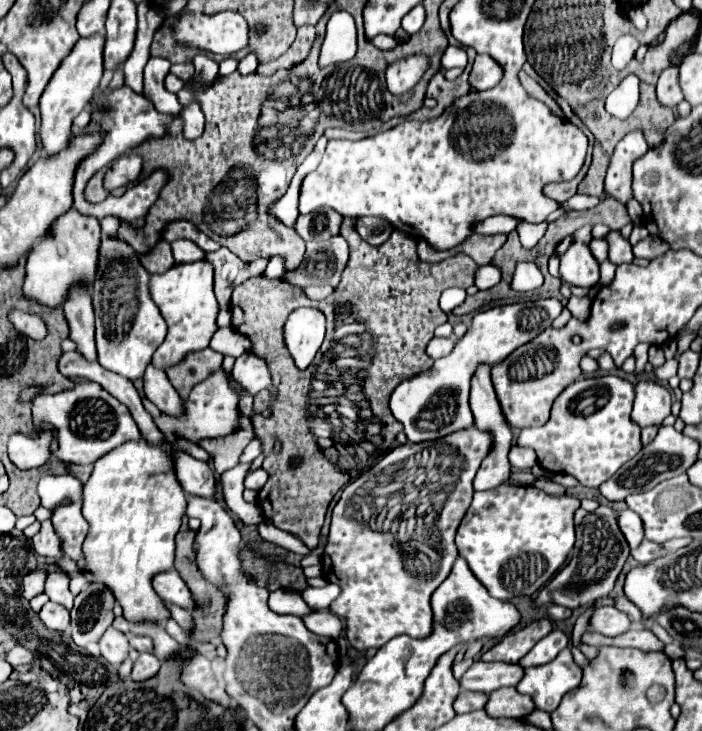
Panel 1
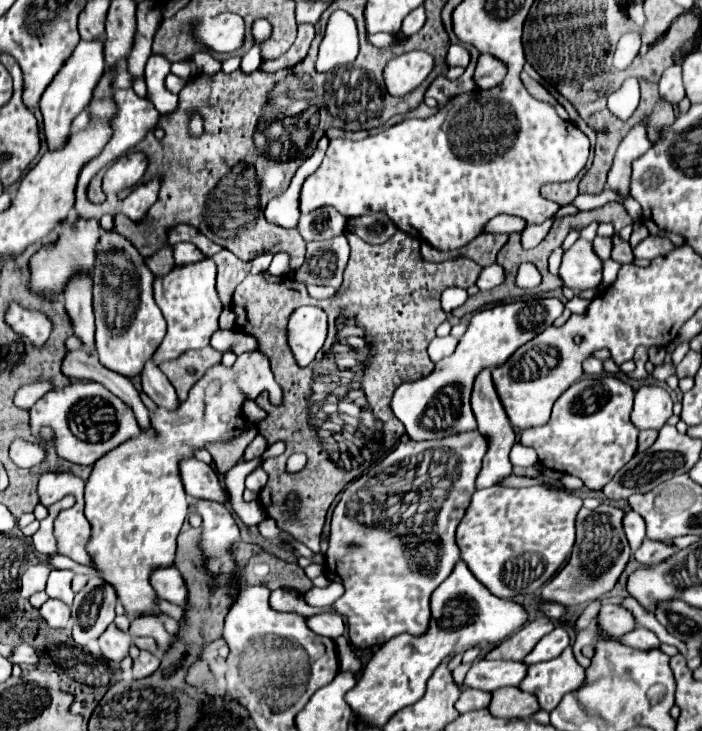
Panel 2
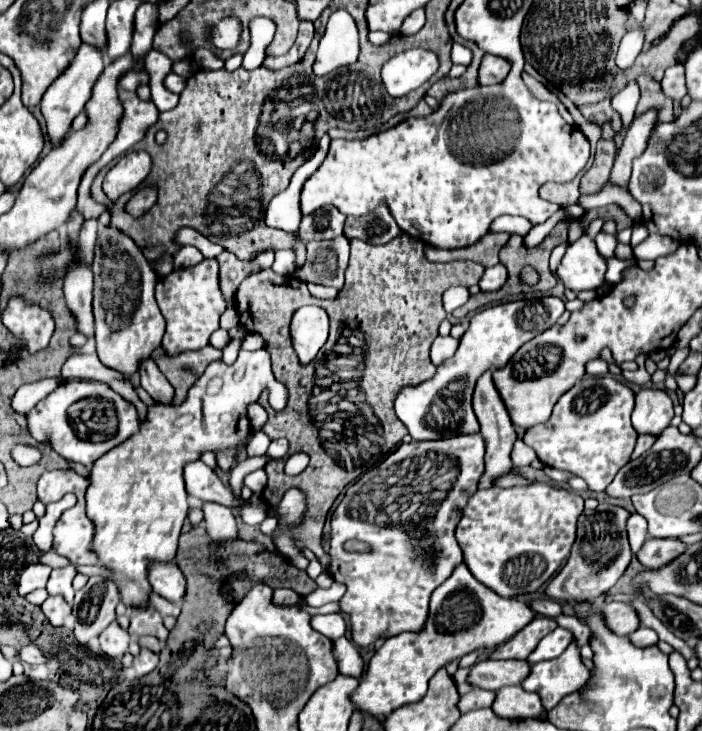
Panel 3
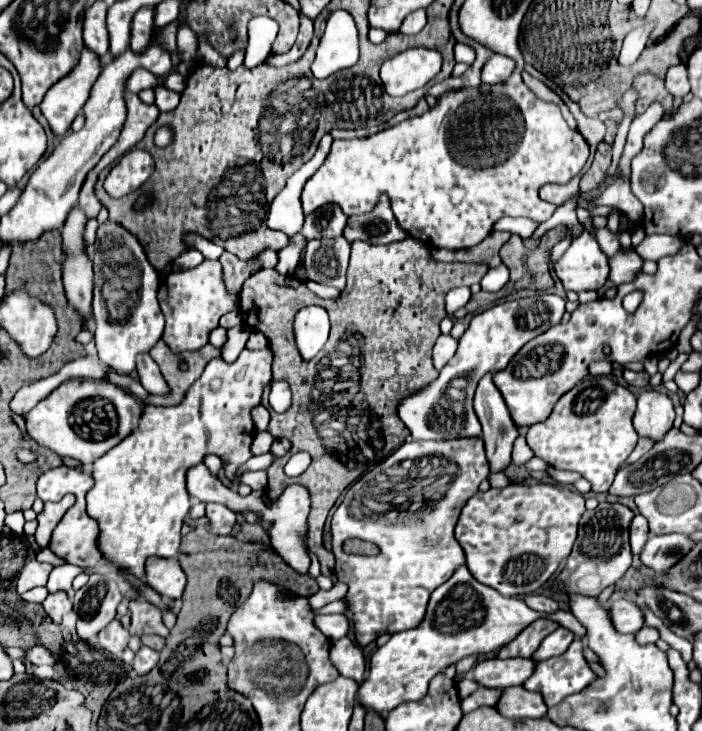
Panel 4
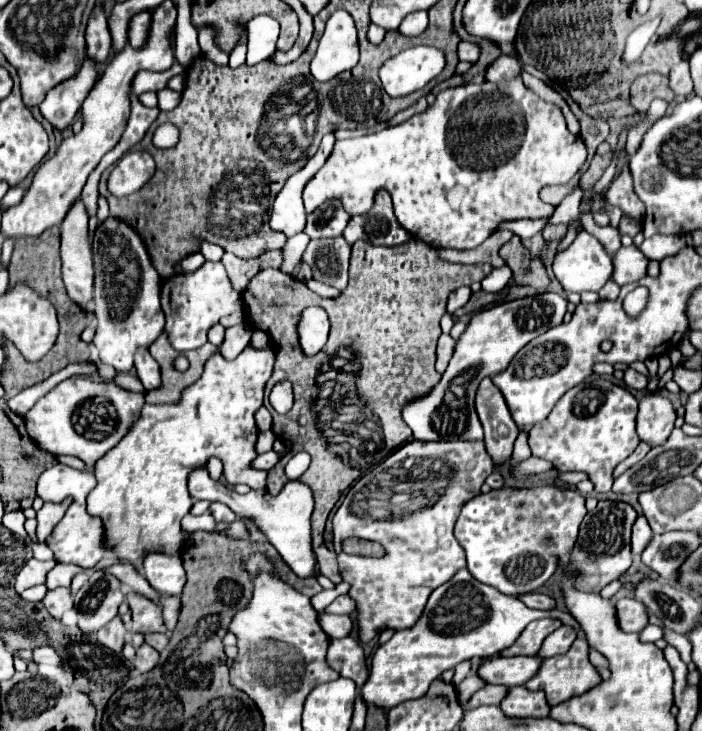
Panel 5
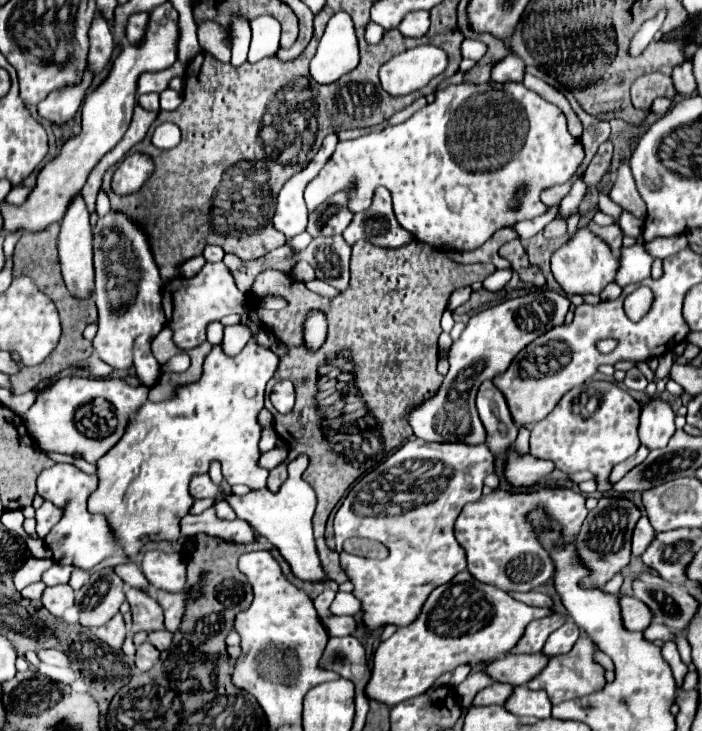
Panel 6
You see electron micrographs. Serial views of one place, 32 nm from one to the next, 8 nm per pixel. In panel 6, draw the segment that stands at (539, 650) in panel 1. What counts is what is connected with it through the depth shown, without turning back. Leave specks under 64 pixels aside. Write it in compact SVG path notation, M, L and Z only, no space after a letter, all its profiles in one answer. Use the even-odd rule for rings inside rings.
M568 620L564 626L560 626L556 632L552 632L548 636L548 640L542 648L542 654L548 658L558 656L558 654L566 654L566 652L570 652L572 644L578 640L578 636L580 636L580 628L572 620Z

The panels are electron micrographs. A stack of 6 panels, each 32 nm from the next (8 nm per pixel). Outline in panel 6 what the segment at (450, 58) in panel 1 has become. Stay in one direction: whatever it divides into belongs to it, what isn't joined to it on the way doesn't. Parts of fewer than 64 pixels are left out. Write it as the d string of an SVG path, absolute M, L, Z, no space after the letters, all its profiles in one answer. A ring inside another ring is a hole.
M476 40L462 42L462 58L470 58L470 60L478 62L480 56L484 56L484 52L486 52L486 46L482 42L476 42Z

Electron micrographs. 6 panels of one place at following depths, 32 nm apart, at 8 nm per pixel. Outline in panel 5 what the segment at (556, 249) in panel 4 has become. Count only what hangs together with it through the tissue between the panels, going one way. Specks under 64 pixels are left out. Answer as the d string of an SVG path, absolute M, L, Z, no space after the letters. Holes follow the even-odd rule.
M578 221L571 222L568 225L567 233L558 245L558 249L557 249L558 252L569 247L569 245L574 241L574 239L577 235L578 228L579 228L579 222Z

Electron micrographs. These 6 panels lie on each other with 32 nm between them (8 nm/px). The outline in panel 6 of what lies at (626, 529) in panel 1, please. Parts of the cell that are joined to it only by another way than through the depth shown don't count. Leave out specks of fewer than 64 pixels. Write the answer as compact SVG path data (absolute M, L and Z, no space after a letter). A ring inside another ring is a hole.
M642 516L638 522L636 522L636 528L634 528L634 534L632 534L632 554L634 556L640 556L648 544L654 540L654 530L648 522L646 516Z

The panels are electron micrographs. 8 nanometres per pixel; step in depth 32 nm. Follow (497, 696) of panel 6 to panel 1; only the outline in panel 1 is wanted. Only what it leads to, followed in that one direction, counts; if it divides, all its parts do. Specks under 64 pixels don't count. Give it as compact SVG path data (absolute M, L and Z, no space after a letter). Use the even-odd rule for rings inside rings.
M460 690L460 694L454 700L454 712L456 714L466 714L466 712L480 710L480 708L484 708L484 700L486 700L486 694Z

